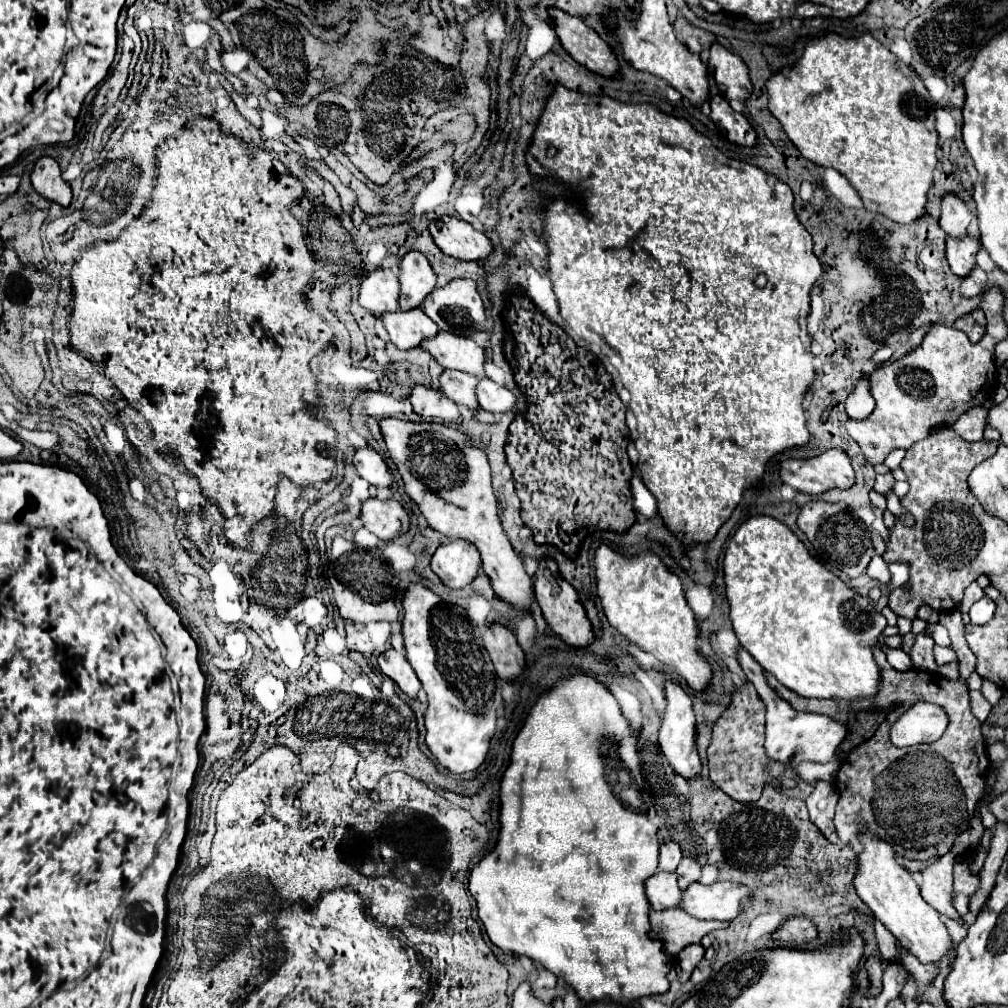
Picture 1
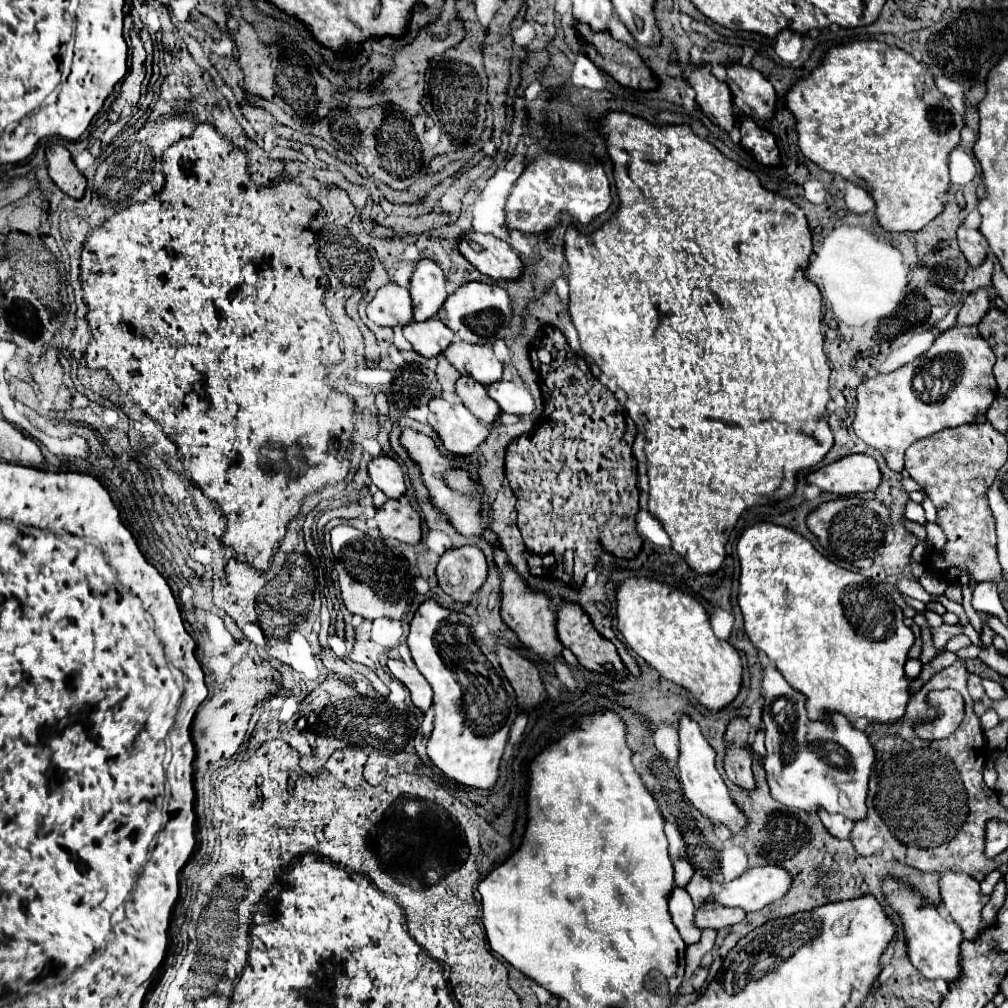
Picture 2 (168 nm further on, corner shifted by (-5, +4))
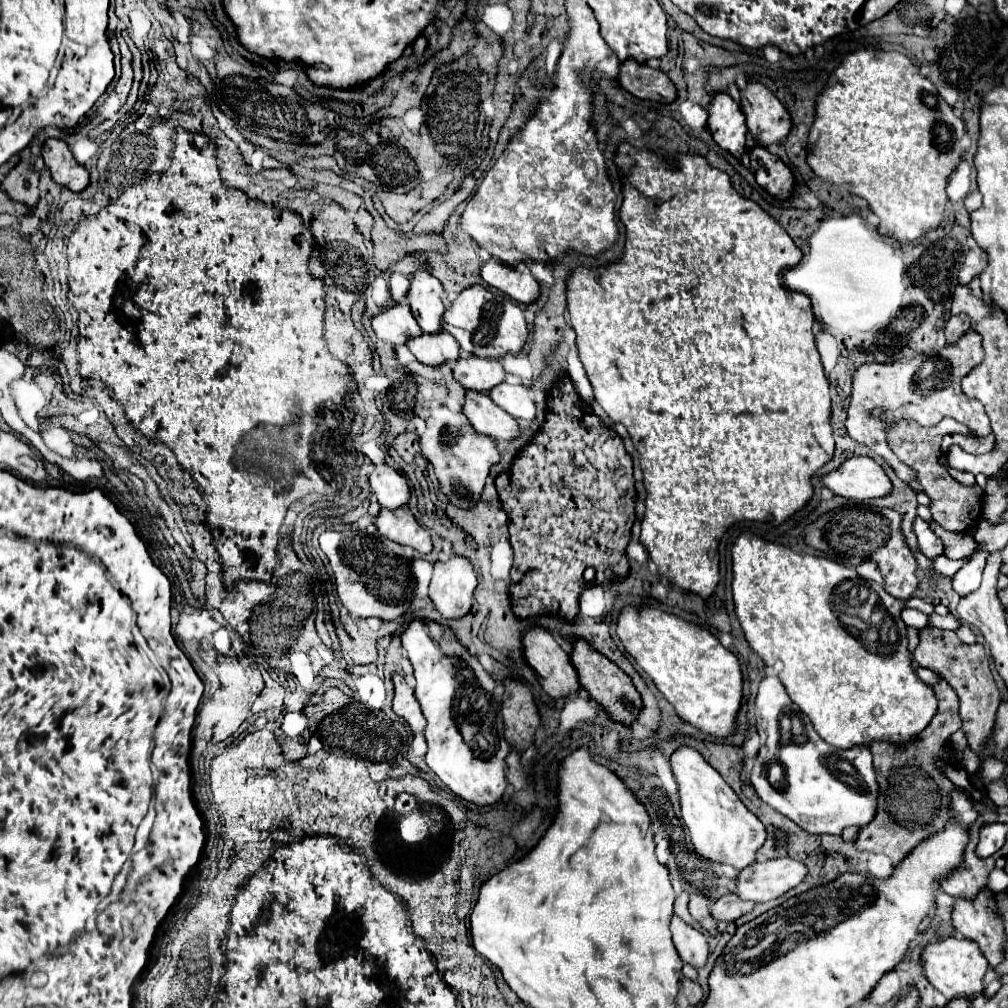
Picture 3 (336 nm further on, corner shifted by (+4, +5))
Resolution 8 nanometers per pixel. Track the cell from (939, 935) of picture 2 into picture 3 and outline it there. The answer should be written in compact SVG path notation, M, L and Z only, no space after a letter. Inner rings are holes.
M951 936L951 938L935 938L931 944L925 946L925 950L923 950L923 968L925 968L927 980L947 1000L953 1000L957 996L977 998L985 990L983 978L985 978L985 974L989 970L989 962L981 954L981 950L979 950L979 946L975 942Z

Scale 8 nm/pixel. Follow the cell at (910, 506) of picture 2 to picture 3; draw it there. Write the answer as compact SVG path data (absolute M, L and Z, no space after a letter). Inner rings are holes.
M921 518L915 520L913 530L915 530L917 538L919 538L919 550L921 550L929 560L935 560L937 556L943 554L945 546L943 546L941 538L939 538L939 536L937 536Z

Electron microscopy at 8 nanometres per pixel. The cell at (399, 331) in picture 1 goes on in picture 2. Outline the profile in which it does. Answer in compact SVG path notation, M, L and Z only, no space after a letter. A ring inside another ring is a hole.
M438 317L426 321L410 321L402 333L412 343L414 351L424 357L440 355L454 339L454 333Z

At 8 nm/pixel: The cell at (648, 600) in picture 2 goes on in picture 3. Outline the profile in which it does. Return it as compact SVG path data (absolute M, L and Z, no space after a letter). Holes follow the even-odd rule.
M625 606L619 614L617 636L681 720L715 740L727 740L737 732L737 714L743 700L741 666L735 654L723 648L711 632L657 608L639 612Z

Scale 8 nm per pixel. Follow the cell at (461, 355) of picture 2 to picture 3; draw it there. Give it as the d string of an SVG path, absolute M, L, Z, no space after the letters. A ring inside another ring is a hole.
M461 354L453 364L453 376L459 384L475 392L489 392L505 380L505 370L499 360L477 358L473 354Z

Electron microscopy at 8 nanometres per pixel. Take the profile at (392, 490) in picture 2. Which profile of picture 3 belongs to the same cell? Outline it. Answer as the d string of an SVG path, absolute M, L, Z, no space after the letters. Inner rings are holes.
M387 464L373 466L373 470L369 472L369 482L383 508L397 510L409 504L409 498L411 498L409 484L395 468Z

